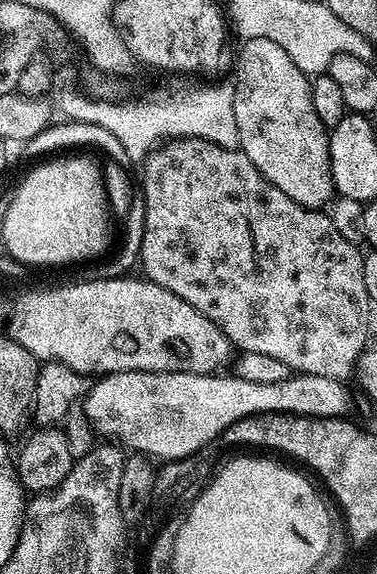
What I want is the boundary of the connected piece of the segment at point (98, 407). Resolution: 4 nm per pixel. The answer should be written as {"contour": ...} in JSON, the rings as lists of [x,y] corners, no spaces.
{"contour":[[[108,372],[105,376],[97,377],[91,383],[89,391],[84,397],[84,407],[86,416],[90,419],[95,433],[102,438],[113,438],[123,449],[134,454],[145,454],[147,457],[155,458],[159,456],[162,462],[177,462],[193,457],[193,452],[198,452],[201,448],[206,448],[214,439],[221,437],[236,422],[248,418],[252,414],[292,414],[293,416],[337,416],[346,418],[350,413],[350,392],[347,385],[336,378],[320,378],[320,374],[304,374],[303,372],[292,374],[280,382],[248,382],[240,378],[237,374],[222,376],[223,374],[207,374],[205,372]]]}

